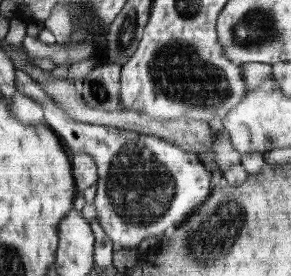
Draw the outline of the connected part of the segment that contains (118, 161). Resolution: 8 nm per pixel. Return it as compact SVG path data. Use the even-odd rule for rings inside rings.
M17 70L17 90L24 96L32 97L43 108L45 124L55 131L71 155L88 153L97 167L98 192L94 205L97 221L115 247L139 249L140 243L150 237L162 237L188 219L211 194L210 172L198 160L198 154L183 149L180 145L153 134L142 134L133 130L118 129L104 125L79 123L65 113L48 96L31 76Z

